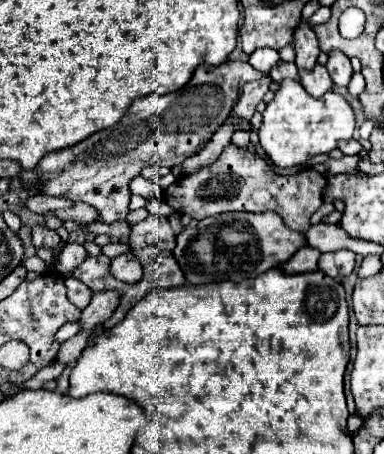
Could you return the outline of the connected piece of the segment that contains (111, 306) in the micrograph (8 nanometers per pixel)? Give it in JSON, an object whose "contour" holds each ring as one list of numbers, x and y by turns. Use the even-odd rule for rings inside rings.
{"contour":[[98,292,92,296,92,302,82,310,80,326,82,330,94,330,96,326,104,324,118,306,118,294,114,292]]}

